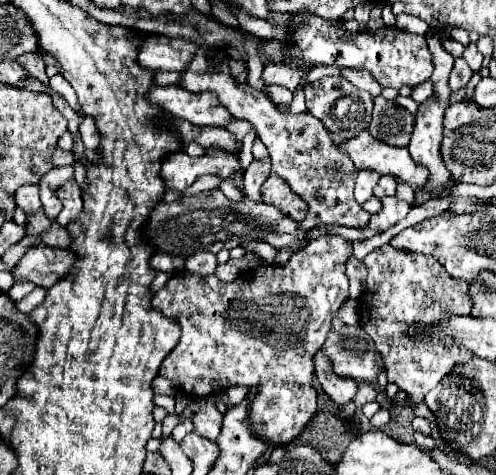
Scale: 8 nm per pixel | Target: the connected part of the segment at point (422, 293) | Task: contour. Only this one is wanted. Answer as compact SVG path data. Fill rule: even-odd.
M392 245L374 249L364 257L368 267L366 289L360 295L360 325L374 339L376 351L386 363L386 375L390 383L406 391L414 403L422 403L424 395L442 381L458 363L474 357L472 351L454 343L434 343L434 347L422 347L422 343L410 343L406 339L406 327L410 321L434 323L442 315L468 315L472 311L470 285L464 279L452 279L446 269L422 253L402 253Z

